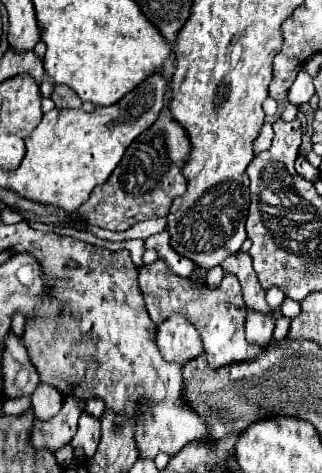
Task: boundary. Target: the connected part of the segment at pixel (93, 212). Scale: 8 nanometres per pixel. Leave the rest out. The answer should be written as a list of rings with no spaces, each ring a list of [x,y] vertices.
[[[165,106],[159,114],[159,118],[155,120],[155,124],[145,130],[143,134],[139,134],[133,144],[127,148],[125,156],[121,158],[119,166],[113,170],[113,174],[109,176],[109,180],[101,186],[97,186],[91,192],[91,198],[77,210],[77,214],[81,218],[85,218],[89,224],[95,224],[99,228],[107,228],[113,232],[121,232],[131,228],[135,222],[141,222],[145,218],[159,218],[159,216],[167,216],[171,202],[179,196],[185,194],[187,190],[187,178],[183,178],[183,166],[187,162],[191,154],[191,142],[187,138],[187,132],[183,130],[183,126],[179,126],[179,122],[173,122],[169,106]]]

